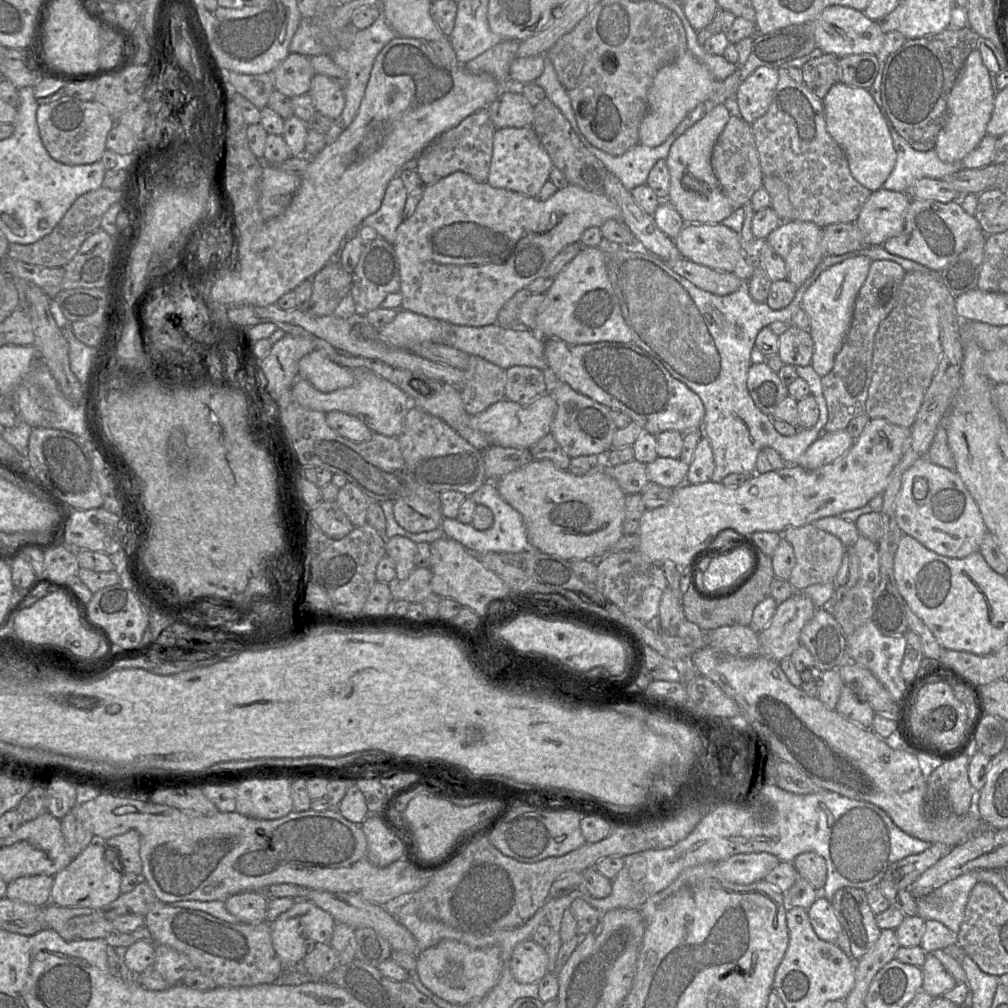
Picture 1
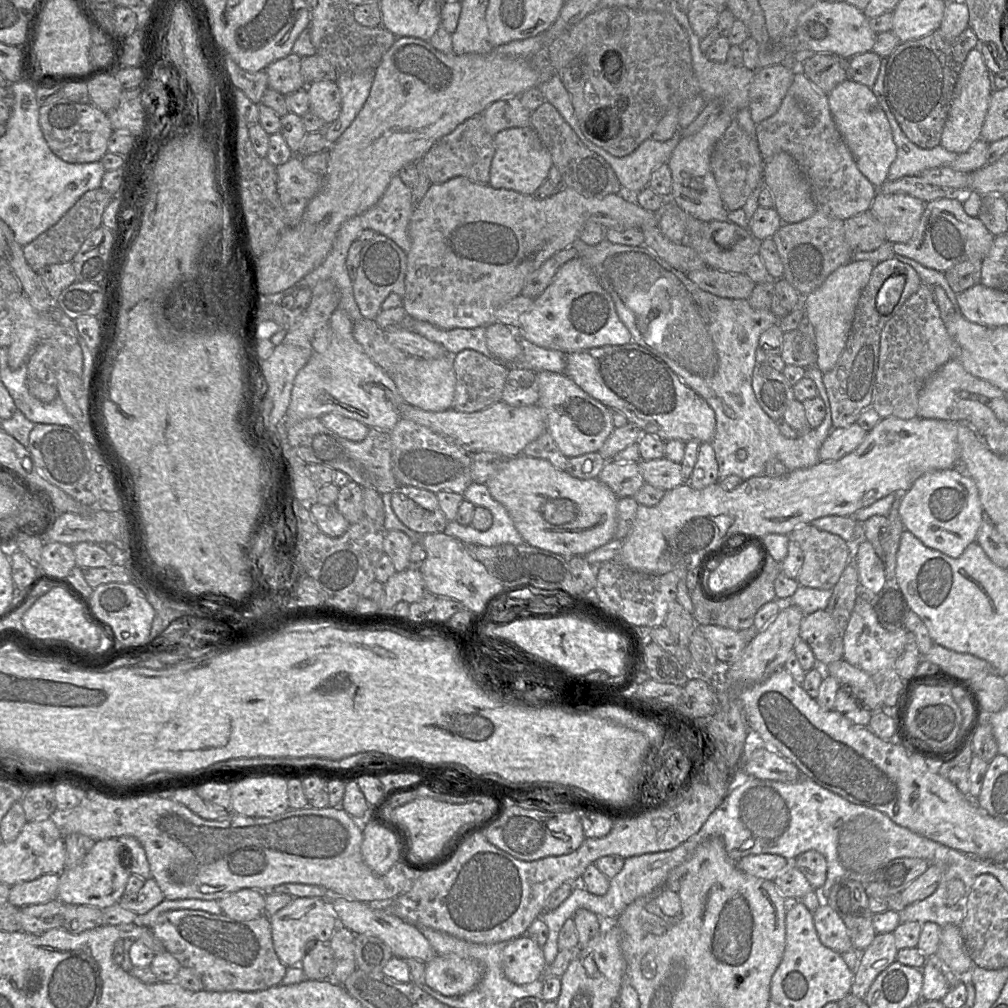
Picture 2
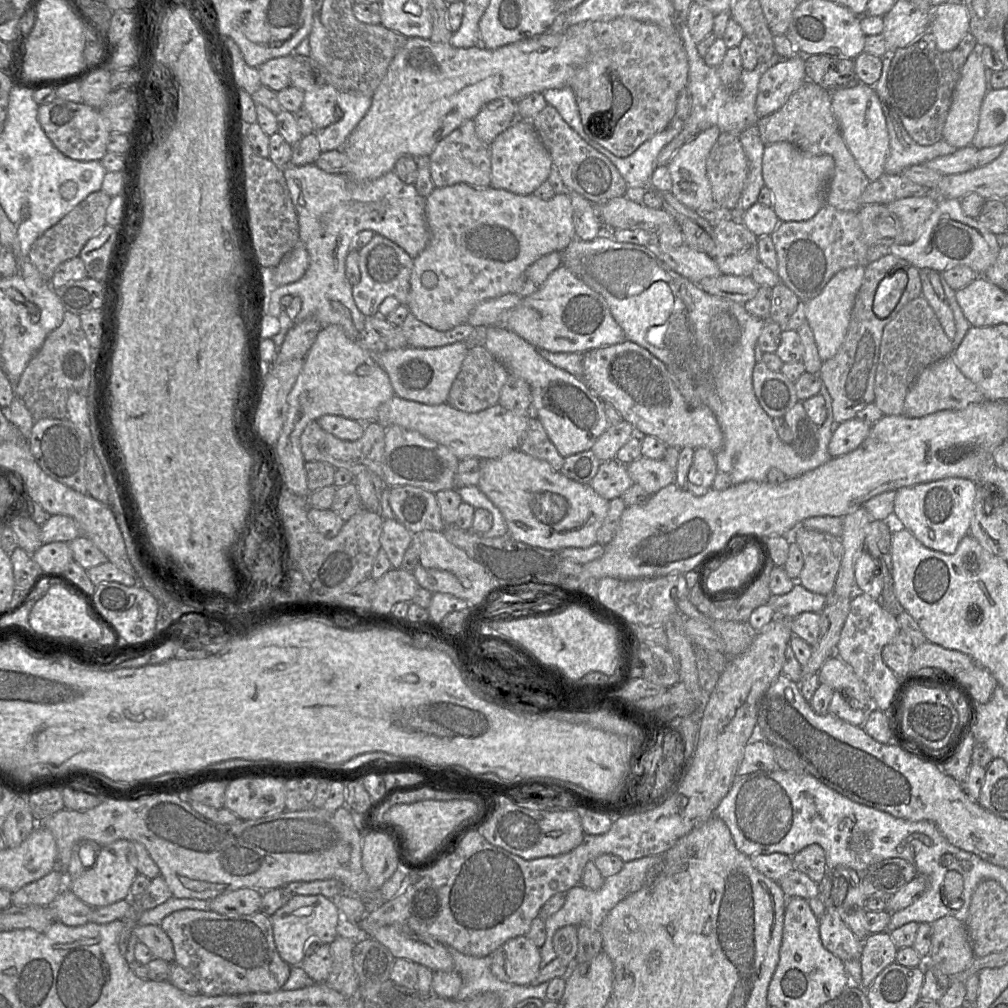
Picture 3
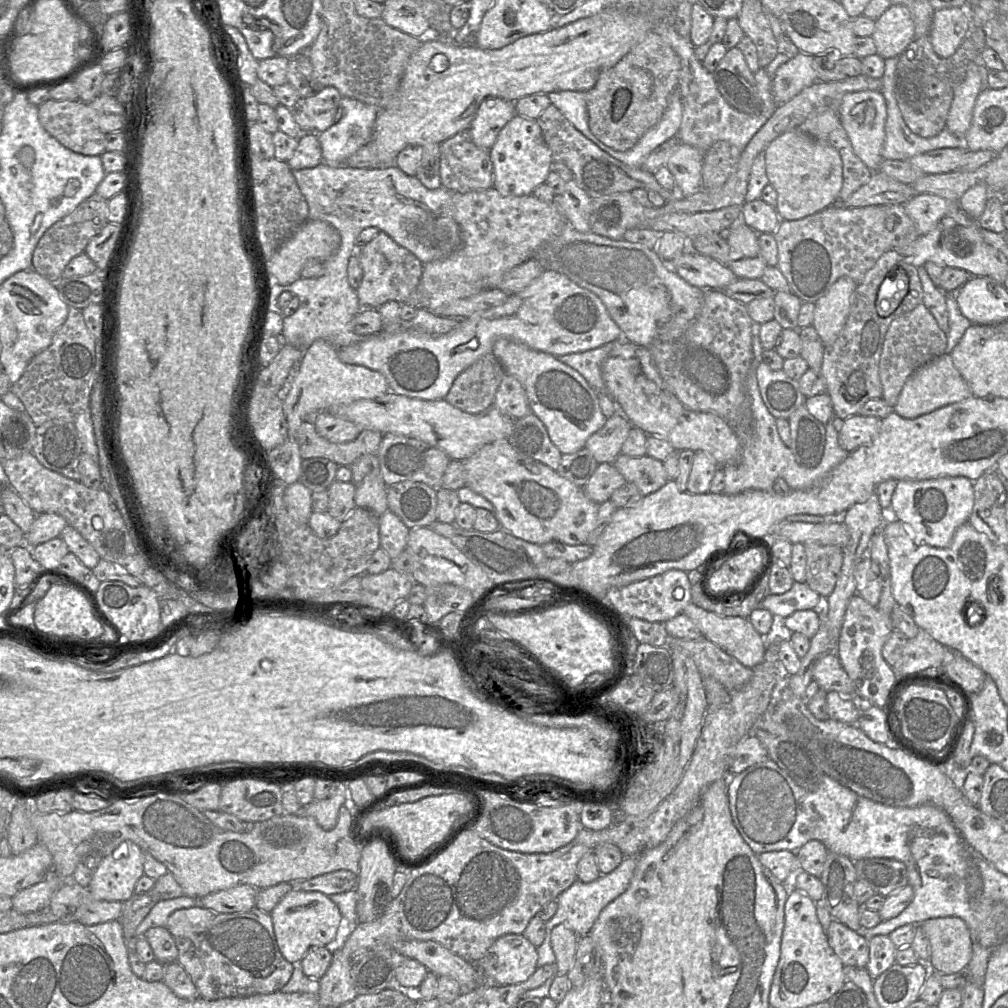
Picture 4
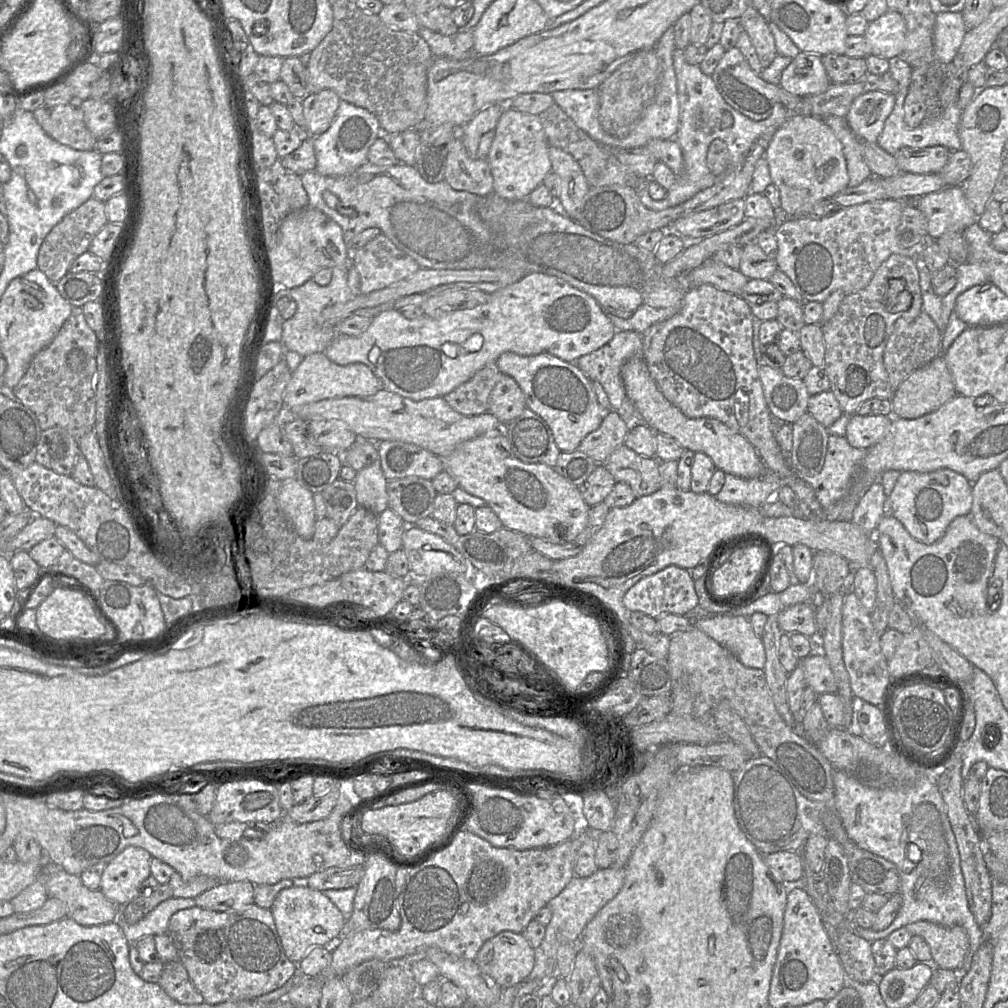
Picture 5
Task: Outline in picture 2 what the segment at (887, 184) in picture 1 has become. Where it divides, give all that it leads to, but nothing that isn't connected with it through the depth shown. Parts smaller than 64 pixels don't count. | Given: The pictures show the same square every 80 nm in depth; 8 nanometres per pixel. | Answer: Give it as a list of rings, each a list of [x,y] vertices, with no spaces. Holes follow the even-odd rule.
[[[888,58],[880,59],[880,69],[874,85],[871,87],[878,104],[883,110],[897,148],[897,155],[891,164],[887,180],[895,181],[904,176],[916,176],[926,169],[948,166],[959,154],[947,151],[941,145],[923,149],[911,142],[900,128],[884,98],[884,78]]]

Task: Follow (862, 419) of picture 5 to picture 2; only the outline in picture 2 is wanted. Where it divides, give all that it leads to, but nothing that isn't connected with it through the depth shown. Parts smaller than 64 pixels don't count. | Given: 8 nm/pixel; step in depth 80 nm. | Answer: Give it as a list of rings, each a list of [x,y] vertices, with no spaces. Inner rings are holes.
[[[857,423],[844,428],[832,429],[819,449],[822,462],[836,461],[855,450],[864,440],[867,432]]]

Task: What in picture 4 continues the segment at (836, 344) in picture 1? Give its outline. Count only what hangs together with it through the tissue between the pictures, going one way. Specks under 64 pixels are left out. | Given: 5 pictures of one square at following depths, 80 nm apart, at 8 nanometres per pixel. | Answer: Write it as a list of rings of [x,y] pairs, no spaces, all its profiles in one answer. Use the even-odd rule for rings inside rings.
[[[847,276],[840,277],[814,303],[812,326],[824,347],[833,344],[841,332],[849,314],[850,298],[857,285]]]

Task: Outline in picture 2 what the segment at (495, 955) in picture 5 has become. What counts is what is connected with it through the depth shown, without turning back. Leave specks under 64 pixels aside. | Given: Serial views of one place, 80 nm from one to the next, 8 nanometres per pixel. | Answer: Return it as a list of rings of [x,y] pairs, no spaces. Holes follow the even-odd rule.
[[[526,934],[508,942],[502,952],[503,972],[514,984],[542,979],[546,967],[543,947]]]

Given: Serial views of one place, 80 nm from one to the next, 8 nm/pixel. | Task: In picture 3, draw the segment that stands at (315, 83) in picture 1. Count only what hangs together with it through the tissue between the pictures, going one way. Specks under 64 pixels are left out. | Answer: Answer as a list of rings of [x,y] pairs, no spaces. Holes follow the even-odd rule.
[[[330,84],[304,91],[302,108],[310,115],[315,131],[323,130],[342,116],[337,95],[338,90]]]

